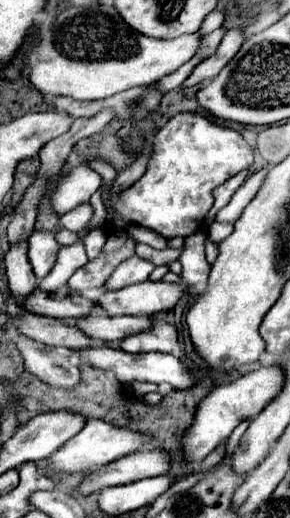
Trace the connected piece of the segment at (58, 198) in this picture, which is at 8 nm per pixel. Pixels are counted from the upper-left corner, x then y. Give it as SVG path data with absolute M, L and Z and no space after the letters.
M76 167L72 169L72 173L64 179L60 179L58 187L52 191L50 201L54 211L68 213L78 205L90 203L90 197L96 193L96 189L102 185L102 177L92 171L90 167Z

